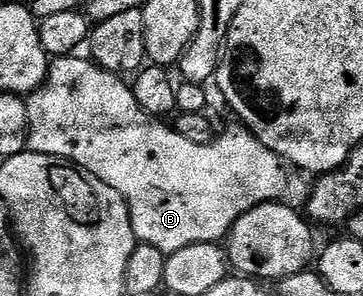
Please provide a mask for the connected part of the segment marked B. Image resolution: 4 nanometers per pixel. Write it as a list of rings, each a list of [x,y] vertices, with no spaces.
[[[66,56],[52,59],[49,63],[49,75],[45,77],[45,83],[32,94],[28,95],[29,103],[29,144],[28,149],[34,154],[46,154],[62,158],[68,162],[74,162],[77,166],[82,166],[87,172],[99,176],[112,190],[127,204],[133,234],[140,244],[151,244],[151,248],[159,248],[167,256],[179,252],[179,248],[187,248],[187,244],[203,244],[204,242],[220,243],[222,239],[232,230],[233,225],[251,208],[255,208],[261,202],[275,202],[282,197],[285,190],[285,170],[282,159],[278,158],[271,148],[267,148],[257,139],[244,125],[236,124],[230,130],[225,130],[216,135],[213,141],[207,144],[195,144],[191,140],[186,140],[179,136],[179,132],[172,125],[166,124],[160,118],[152,118],[143,108],[139,108],[139,100],[135,100],[132,85],[124,77],[107,72],[102,66],[88,57]]]

